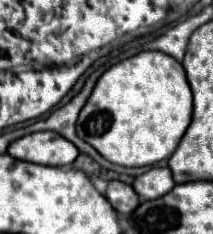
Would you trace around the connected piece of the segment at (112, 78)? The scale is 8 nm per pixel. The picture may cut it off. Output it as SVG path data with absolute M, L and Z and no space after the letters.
M141 52L103 72L77 118L77 136L119 166L151 166L177 148L193 112L183 66L161 52Z

